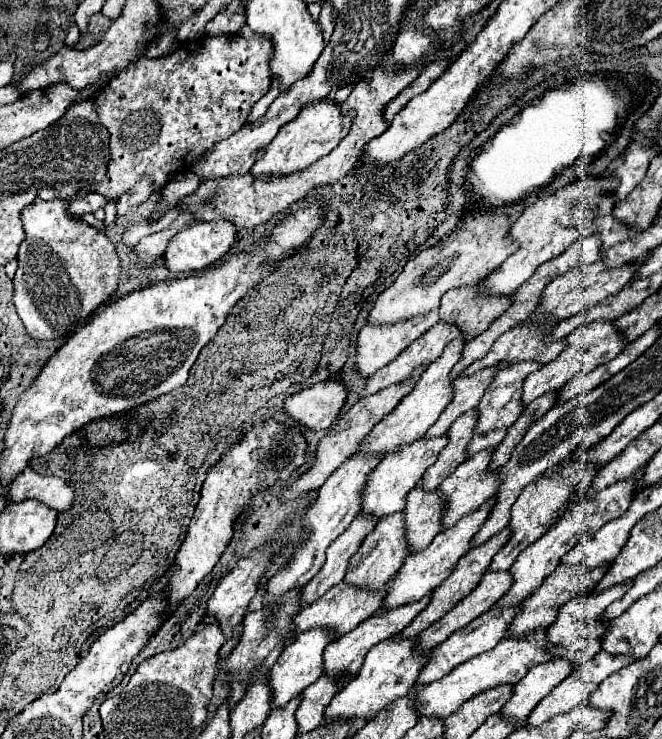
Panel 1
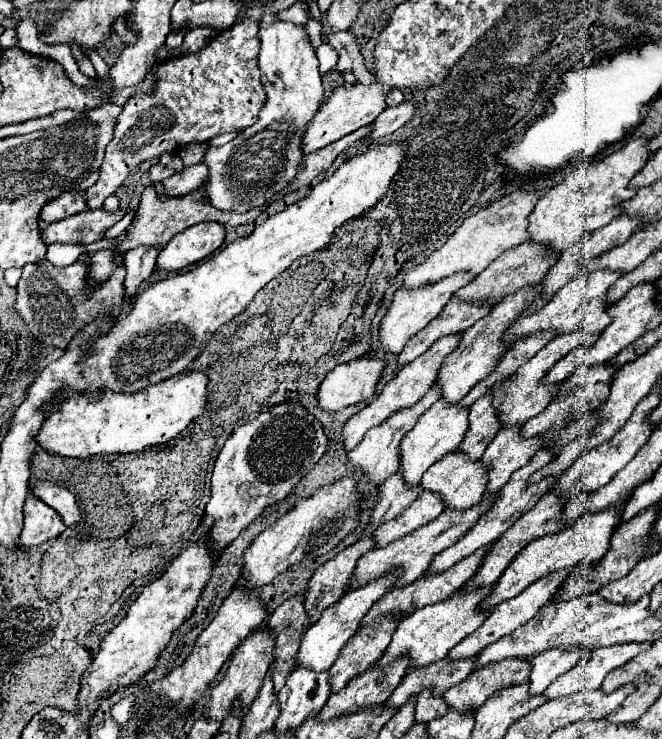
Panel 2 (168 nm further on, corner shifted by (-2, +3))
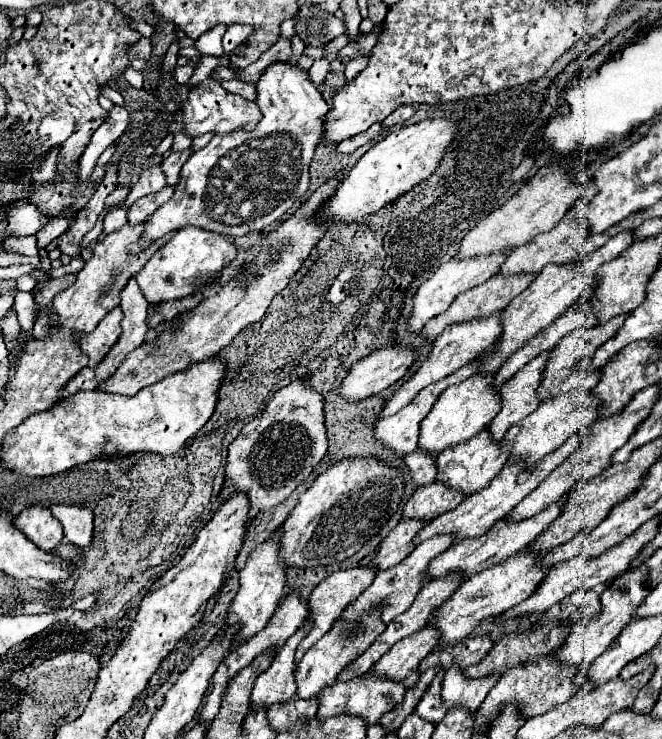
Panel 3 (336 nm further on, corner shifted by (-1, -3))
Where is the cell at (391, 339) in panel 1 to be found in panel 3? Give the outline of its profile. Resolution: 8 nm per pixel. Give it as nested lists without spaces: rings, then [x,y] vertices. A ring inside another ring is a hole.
[[[503,254],[503,256],[483,256],[483,258],[475,256],[471,260],[455,260],[453,258],[445,264],[441,264],[437,268],[437,272],[417,288],[417,292],[413,296],[413,310],[407,318],[407,330],[413,332],[413,334],[419,334],[423,330],[423,326],[431,318],[435,318],[437,314],[445,312],[461,292],[465,292],[469,288],[475,288],[475,286],[483,284],[485,280],[489,280],[491,276],[495,276],[499,272],[499,264],[503,264],[505,258],[507,258],[507,254]]]

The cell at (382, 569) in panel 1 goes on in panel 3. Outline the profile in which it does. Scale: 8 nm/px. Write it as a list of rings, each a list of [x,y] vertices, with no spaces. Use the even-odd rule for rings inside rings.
[[[433,482],[427,488],[419,488],[419,492],[413,492],[409,502],[405,504],[403,520],[417,518],[417,520],[429,522],[435,516],[441,516],[453,510],[463,500],[465,496],[459,496],[459,492],[451,492],[451,488],[443,488],[443,484]]]

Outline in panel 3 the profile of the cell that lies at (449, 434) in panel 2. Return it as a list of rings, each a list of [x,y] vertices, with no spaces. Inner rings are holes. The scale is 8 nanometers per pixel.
[[[471,376],[465,382],[447,388],[437,398],[431,412],[423,418],[417,448],[427,456],[437,456],[443,450],[455,448],[457,444],[463,444],[483,432],[499,412],[499,388],[493,388],[491,382],[493,380],[479,380],[479,376]]]

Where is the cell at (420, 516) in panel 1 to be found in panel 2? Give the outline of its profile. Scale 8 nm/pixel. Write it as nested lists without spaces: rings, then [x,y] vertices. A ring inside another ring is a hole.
[[[452,452],[424,472],[422,486],[440,494],[446,508],[468,510],[482,500],[484,466],[462,452]]]

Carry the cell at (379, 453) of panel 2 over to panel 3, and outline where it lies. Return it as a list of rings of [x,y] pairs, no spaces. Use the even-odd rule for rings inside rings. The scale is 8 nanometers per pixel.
[[[471,364],[463,366],[461,370],[453,372],[451,376],[423,388],[411,404],[407,404],[397,414],[383,418],[375,424],[375,440],[389,450],[393,450],[397,456],[407,456],[417,448],[417,436],[419,436],[419,424],[429,414],[431,406],[439,398],[439,394],[453,384],[459,384],[467,380],[471,374],[475,374],[475,368]]]

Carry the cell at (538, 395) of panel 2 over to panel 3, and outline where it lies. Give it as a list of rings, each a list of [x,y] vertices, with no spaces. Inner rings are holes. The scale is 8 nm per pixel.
[[[617,316],[615,320],[609,320],[607,324],[603,326],[593,326],[593,328],[579,328],[575,332],[569,332],[565,338],[559,340],[559,344],[549,352],[549,358],[547,358],[547,364],[545,364],[545,370],[543,370],[543,378],[541,378],[541,384],[537,388],[537,396],[541,402],[547,402],[551,398],[555,398],[557,394],[567,394],[575,388],[585,388],[585,390],[593,390],[595,384],[599,382],[599,370],[573,370],[575,368],[575,362],[587,354],[595,354],[595,350],[605,344],[611,336],[617,334],[617,330],[623,326],[625,322],[625,316]]]

